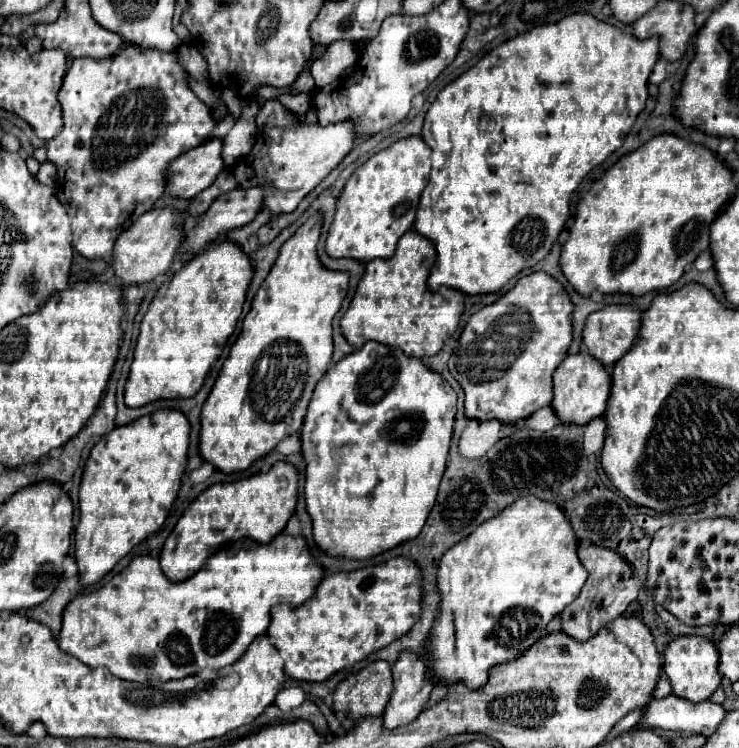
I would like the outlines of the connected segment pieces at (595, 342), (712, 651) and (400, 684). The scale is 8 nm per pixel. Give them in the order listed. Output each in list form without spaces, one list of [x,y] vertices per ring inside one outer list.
[[[609,305],[603,311],[591,313],[587,317],[583,333],[581,333],[583,345],[585,345],[587,353],[593,355],[601,365],[611,367],[633,345],[637,331],[639,331],[639,323],[641,323],[641,313],[637,309],[631,309],[631,307],[625,307],[625,305]]]
[[[675,637],[663,651],[663,673],[667,675],[673,695],[687,699],[691,703],[707,701],[721,683],[719,675],[719,653],[717,647],[703,637]]]
[[[411,651],[401,653],[393,665],[393,693],[383,713],[385,729],[391,731],[411,723],[427,703],[431,689],[425,661]]]

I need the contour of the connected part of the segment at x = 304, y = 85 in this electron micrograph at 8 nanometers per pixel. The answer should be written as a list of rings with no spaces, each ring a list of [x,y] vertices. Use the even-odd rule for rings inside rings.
[[[303,71],[303,73],[295,79],[295,83],[293,83],[291,87],[287,87],[285,93],[289,93],[291,89],[295,89],[295,91],[299,91],[299,93],[309,93],[309,91],[315,87],[314,79],[311,77],[309,71]],[[295,83],[297,83],[297,85],[295,85]]]

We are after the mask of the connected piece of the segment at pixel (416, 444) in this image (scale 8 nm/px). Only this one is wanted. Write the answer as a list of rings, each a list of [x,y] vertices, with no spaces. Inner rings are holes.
[[[375,341],[365,343],[363,349],[353,351],[327,369],[315,387],[299,433],[305,459],[305,507],[313,521],[315,545],[323,553],[365,561],[419,535],[445,471],[457,411],[455,403],[457,395],[449,383],[439,373],[427,369],[421,359],[407,357],[403,351],[393,351]],[[407,423],[413,427],[409,439],[391,439],[389,431],[407,431]],[[383,455],[391,455],[397,461],[381,463]]]

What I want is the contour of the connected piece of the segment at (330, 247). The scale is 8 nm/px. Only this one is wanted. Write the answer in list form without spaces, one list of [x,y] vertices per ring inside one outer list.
[[[421,137],[401,139],[357,167],[337,199],[337,213],[327,233],[325,253],[333,259],[345,257],[361,263],[391,257],[399,237],[413,229],[419,197],[429,181],[429,171],[431,149]]]

